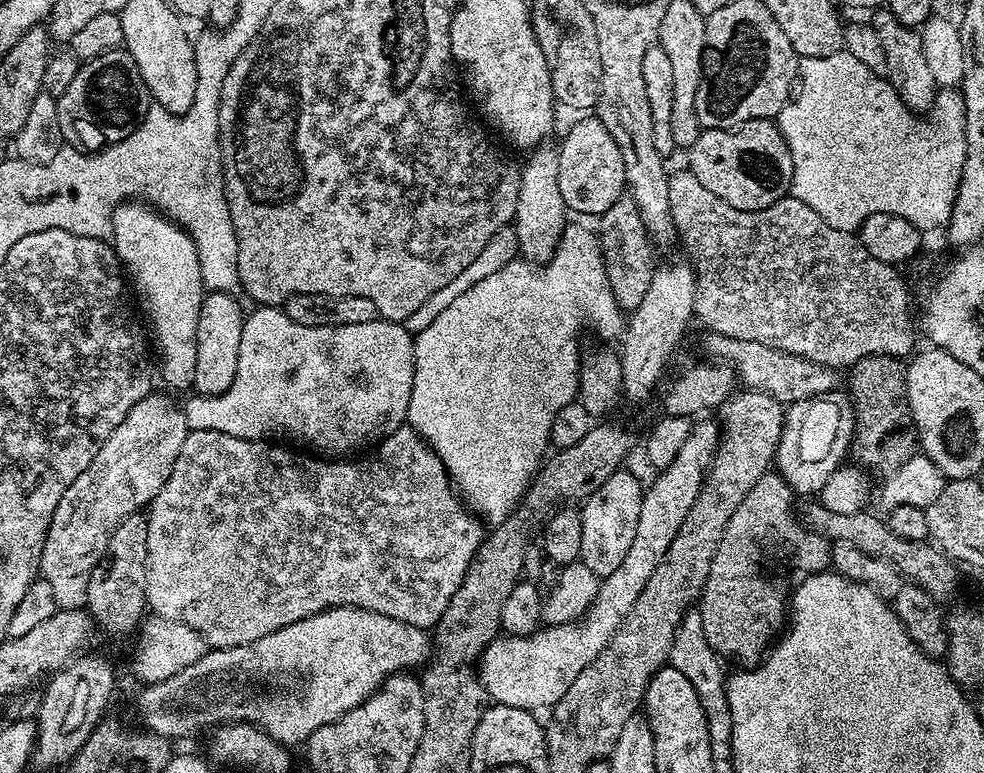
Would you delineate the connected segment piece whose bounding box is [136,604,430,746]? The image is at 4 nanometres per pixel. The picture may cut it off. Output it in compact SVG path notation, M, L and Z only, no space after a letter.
M347 604L302 618L246 646L208 650L200 661L180 673L147 685L145 692L136 700L136 712L147 731L166 736L173 742L179 742L183 736L192 736L203 728L215 730L222 724L253 723L285 746L303 745L314 730L366 703L388 677L405 670L416 670L412 668L419 669L429 656L430 636L425 629Z

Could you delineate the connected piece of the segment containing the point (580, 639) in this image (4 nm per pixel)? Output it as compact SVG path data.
M712 418L696 423L691 425L687 438L681 441L679 452L668 467L659 473L660 477L652 485L647 485L634 542L630 542L630 550L626 558L622 558L618 570L601 579L598 594L588 611L579 620L569 624L549 624L531 636L497 635L486 646L478 661L478 675L480 685L495 703L529 710L551 709L562 694L570 690L574 678L578 678L578 674L602 654L612 635L620 629L626 614L630 614L634 602L638 602L638 594L646 590L654 566L658 566L682 522L686 522L686 514L690 514L690 506L694 506L707 471L712 467L719 444L719 423Z

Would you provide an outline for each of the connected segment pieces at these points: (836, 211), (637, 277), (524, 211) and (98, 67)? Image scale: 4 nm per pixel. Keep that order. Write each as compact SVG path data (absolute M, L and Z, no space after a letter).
M841 50L826 58L799 57L798 91L784 105L784 109L778 117L780 129L786 138L786 146L790 146L790 154L794 162L791 195L806 202L806 206L810 206L810 210L818 210L818 214L822 214L822 218L826 222L830 222L830 226L834 226L834 230L855 233L862 226L862 222L866 218L870 218L870 214L898 214L898 218L906 218L906 222L910 222L915 228L921 230L927 230L927 228L943 229L954 210L962 178L962 162L966 158L963 95L956 88L937 91L936 100L927 113L926 119L928 121L924 121L924 118L904 105L902 98L895 92L887 79L881 73L871 72L866 66L862 66L862 62L858 62L858 58L854 58L854 54Z
M627 194L620 196L618 202L614 202L614 206L610 206L610 210L606 210L604 215L599 217L598 224L600 249L610 290L620 311L630 314L635 308L642 306L642 298L646 298L646 290L650 290L652 273L658 267L657 249L648 237L646 226L642 224L642 214L638 212L638 206L634 206L632 197Z
M540 146L531 153L528 161L523 161L520 174L520 189L518 190L518 210L514 227L517 234L517 246L519 255L523 259L537 265L543 266L552 259L557 246L564 233L566 225L569 223L570 216L564 207L562 190L558 190L558 151L555 147Z
M123 47L93 60L85 60L66 92L57 99L58 119L64 144L81 150L99 150L129 136L150 111L150 95L134 58Z

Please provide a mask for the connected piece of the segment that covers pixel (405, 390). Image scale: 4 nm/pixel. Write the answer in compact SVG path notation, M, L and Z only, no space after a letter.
M260 306L257 307L255 312L247 313L244 325L242 326L242 346L238 346L238 370L234 374L234 382L230 382L230 390L226 390L217 396L197 396L195 394L189 395L188 401L183 401L182 407L184 410L184 417L188 423L191 431L197 432L198 430L218 430L222 434L230 434L234 438L246 438L247 440L264 440L265 438L272 438L268 436L276 435L281 436L281 441L292 442L288 440L305 440L309 444L311 451L316 454L323 454L328 458L344 458L349 454L356 454L359 448L367 449L373 442L379 442L384 437L389 436L391 432L397 432L399 428L405 427L408 418L408 407L410 406L410 390L414 382L414 350L412 345L414 343L414 336L404 328L403 323L393 322L390 320L376 319L374 322L362 322L362 326L298 326L298 322L294 322L287 314L276 306Z

